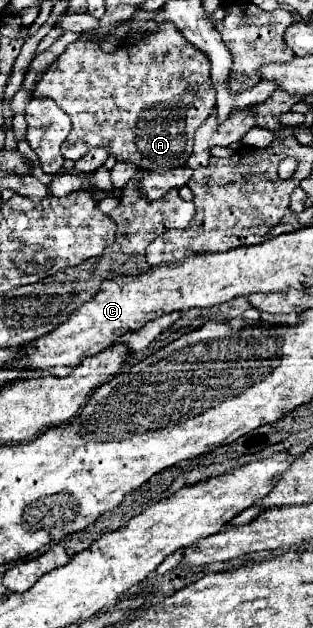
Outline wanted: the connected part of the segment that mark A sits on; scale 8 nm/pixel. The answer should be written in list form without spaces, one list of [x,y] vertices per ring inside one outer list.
[[[162,22],[156,32],[140,42],[130,42],[128,48],[118,46],[112,54],[102,52],[96,42],[72,42],[44,72],[36,84],[34,96],[52,98],[70,116],[72,130],[68,140],[62,144],[62,156],[66,160],[80,160],[86,150],[106,146],[112,154],[116,154],[116,158],[126,154],[128,160],[140,168],[160,174],[186,164],[194,144],[194,132],[206,122],[216,104],[208,56],[198,52],[198,48],[194,48],[170,22]]]

